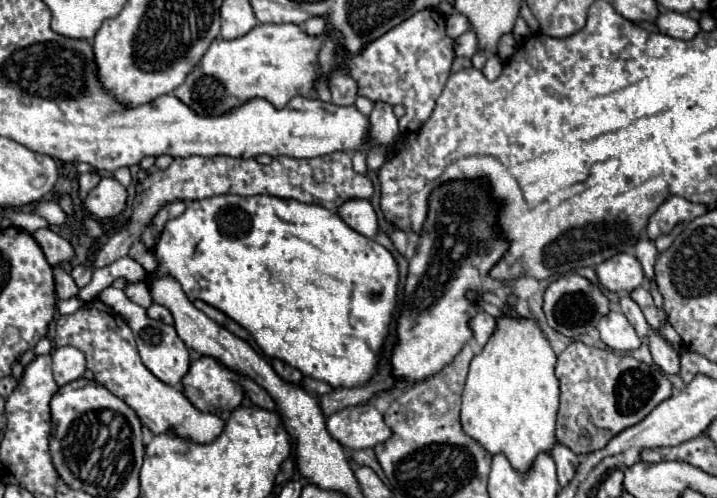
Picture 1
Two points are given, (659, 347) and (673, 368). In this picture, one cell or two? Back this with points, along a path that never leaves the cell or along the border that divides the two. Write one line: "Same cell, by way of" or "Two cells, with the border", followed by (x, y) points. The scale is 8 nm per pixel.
Same cell, by way of (671, 368)

